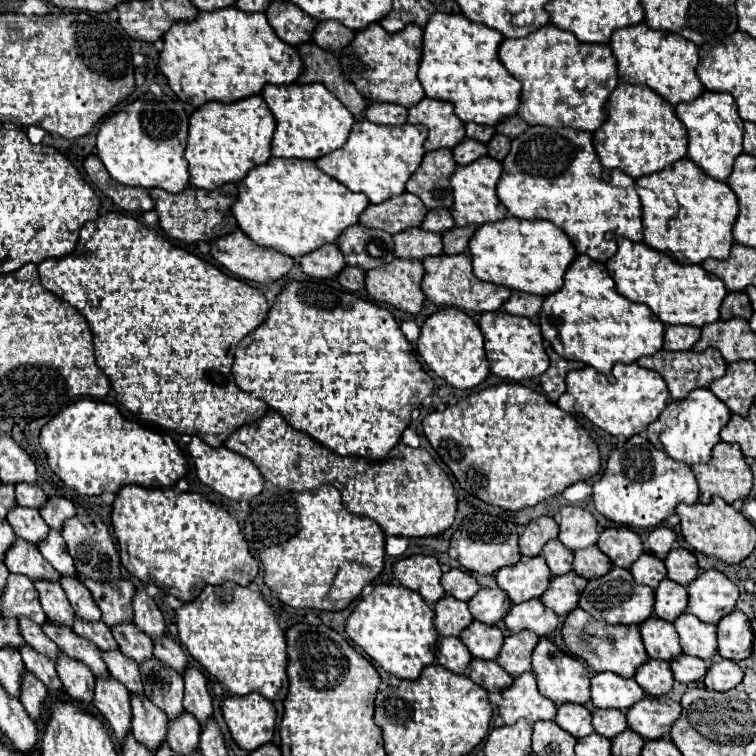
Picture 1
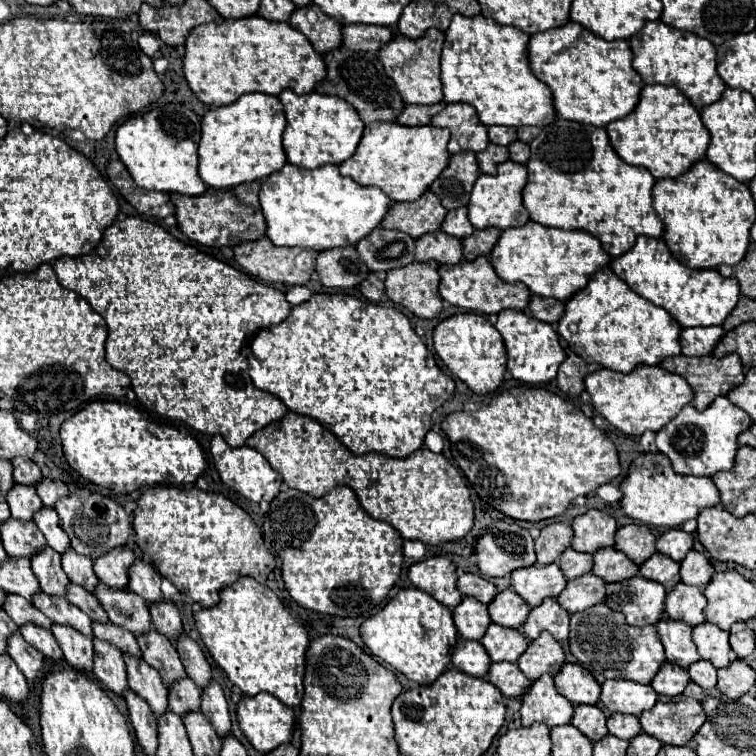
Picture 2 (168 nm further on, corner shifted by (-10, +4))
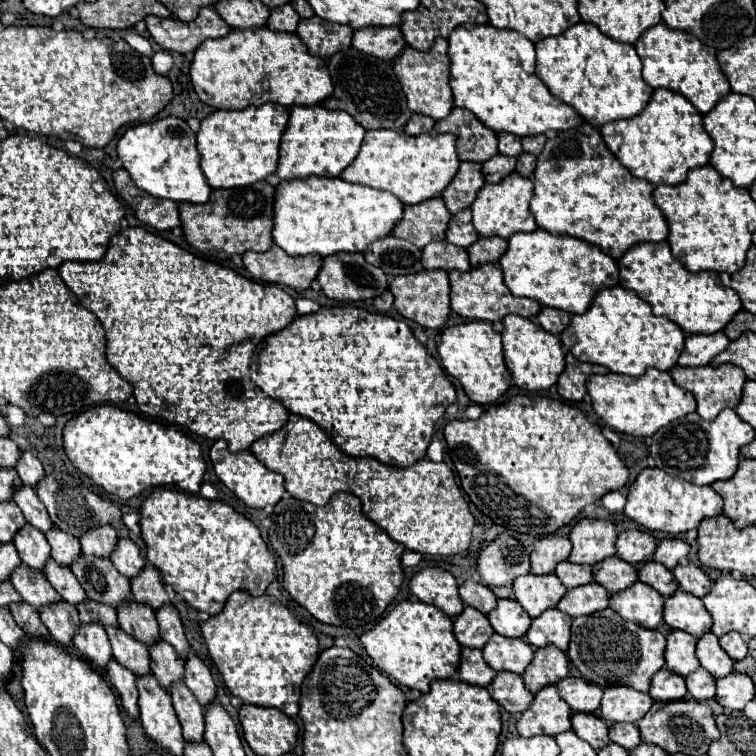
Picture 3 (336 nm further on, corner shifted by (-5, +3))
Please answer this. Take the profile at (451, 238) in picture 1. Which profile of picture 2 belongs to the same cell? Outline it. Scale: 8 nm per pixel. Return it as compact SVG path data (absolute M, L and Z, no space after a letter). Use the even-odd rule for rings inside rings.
M478 229L478 231L474 231L470 237L466 237L462 241L462 245L464 245L464 259L466 261L474 261L480 255L488 257L492 253L500 233L502 231L498 231L498 229Z

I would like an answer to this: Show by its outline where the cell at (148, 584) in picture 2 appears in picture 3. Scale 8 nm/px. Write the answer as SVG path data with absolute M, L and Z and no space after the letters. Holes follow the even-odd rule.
M119 538L117 548L111 554L111 562L129 580L133 580L145 568L145 558L141 556L135 542L129 538Z

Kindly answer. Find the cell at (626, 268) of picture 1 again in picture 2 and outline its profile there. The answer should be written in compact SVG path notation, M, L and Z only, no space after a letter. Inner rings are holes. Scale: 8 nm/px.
M638 237L636 245L622 257L612 259L612 271L638 295L664 307L682 327L722 325L740 299L734 277L726 279L716 269L690 269L674 259L662 239Z

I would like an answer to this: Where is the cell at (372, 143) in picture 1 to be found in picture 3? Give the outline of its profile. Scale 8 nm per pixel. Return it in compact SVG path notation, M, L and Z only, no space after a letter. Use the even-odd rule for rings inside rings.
M367 130L357 158L341 172L345 182L357 182L371 188L395 194L403 204L419 204L427 198L439 196L451 182L459 168L455 152L455 134L425 132L421 136L407 136L395 130Z

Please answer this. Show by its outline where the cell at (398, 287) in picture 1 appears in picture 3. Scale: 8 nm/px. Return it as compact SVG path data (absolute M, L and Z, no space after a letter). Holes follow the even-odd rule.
M421 270L409 276L395 276L389 282L389 290L395 296L395 310L417 322L423 328L441 328L449 316L449 276L445 270Z

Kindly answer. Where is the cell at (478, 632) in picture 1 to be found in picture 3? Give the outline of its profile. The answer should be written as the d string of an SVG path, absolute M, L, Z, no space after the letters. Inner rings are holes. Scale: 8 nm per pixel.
M493 634L483 646L483 658L493 670L509 670L521 674L533 660L531 646L521 638L513 640L501 634Z

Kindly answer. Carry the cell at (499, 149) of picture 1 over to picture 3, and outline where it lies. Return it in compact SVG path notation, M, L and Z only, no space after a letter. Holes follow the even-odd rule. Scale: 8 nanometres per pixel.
M523 152L523 156L517 158L517 168L515 168L515 170L517 170L521 176L529 178L529 176L533 174L535 160L537 160L537 156L533 156L533 154L529 154L529 152Z

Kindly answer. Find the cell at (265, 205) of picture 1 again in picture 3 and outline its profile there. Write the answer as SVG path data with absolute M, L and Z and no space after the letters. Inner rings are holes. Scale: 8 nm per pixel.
M297 178L297 182L279 182L275 186L275 190L277 190L277 202L275 202L275 208L273 208L273 212L275 212L273 214L273 242L291 256L301 256L301 254L329 256L329 254L337 254L337 252L363 252L365 246L371 244L373 240L391 234L393 226L401 220L401 214L403 214L403 202L397 196L393 196L391 192L375 190L375 188L369 188L369 186L363 186L363 184L349 184L341 178Z

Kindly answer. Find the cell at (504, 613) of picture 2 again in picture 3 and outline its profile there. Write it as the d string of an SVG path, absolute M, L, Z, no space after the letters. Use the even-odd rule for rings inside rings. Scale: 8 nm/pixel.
M501 598L497 606L487 614L491 626L501 636L509 638L521 638L531 626L531 618L525 614L525 610L511 598Z

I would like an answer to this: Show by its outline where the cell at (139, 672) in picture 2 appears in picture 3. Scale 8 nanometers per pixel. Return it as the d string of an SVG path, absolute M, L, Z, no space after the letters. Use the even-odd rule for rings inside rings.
M107 626L105 630L107 630L109 642L113 646L113 658L121 666L131 670L135 676L147 676L147 674L151 674L149 650L141 642L137 642L129 634L123 634L121 628Z

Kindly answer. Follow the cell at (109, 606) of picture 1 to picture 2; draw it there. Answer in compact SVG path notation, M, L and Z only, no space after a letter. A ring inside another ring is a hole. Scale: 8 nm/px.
M126 545L110 549L106 555L94 559L94 573L96 577L110 587L126 587L128 585L128 567L134 561L132 549Z

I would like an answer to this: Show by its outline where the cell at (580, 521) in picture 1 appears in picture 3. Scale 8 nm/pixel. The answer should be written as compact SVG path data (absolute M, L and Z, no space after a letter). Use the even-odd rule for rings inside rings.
M581 518L569 534L573 550L569 562L575 564L595 564L615 554L617 530L609 520Z

